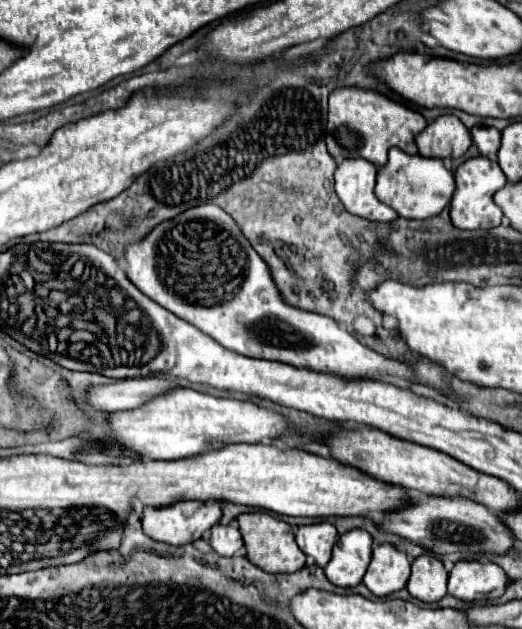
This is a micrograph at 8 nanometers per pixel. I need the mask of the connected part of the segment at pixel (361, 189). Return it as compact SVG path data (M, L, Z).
M341 161L335 171L335 191L349 213L365 217L369 221L395 221L397 213L391 207L383 205L373 193L375 177L377 167L369 161Z

